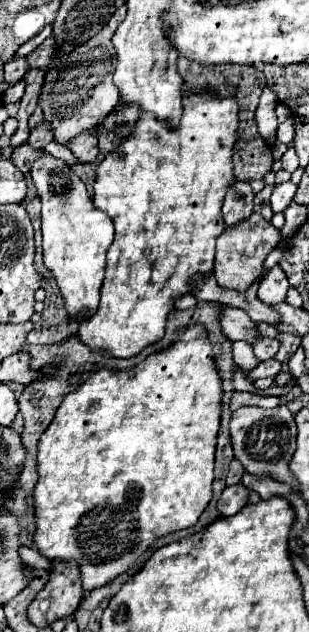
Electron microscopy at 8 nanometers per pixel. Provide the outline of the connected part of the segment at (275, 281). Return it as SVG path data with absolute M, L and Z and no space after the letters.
M274 265L260 281L258 287L258 299L266 305L276 305L276 303L284 303L286 301L286 293L288 293L290 285L288 279L284 275L284 271Z

